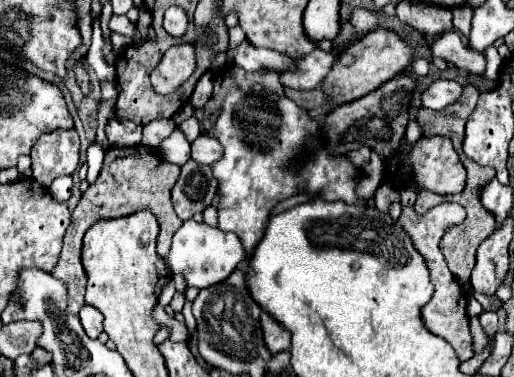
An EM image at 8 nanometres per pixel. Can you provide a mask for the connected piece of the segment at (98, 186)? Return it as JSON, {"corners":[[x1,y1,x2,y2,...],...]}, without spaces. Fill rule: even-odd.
{"corners":[[142,146,140,150,120,150,120,148,108,148,104,166,100,170,100,176,94,184,88,186,88,190,82,194,78,206,72,212,72,224,68,226,68,232,64,236,64,248,60,264,50,272,54,278,62,280,68,288,68,308,66,312,78,314,84,306,84,292,86,292,86,272,82,268,82,236,86,230,96,222,98,218,120,218,134,214,138,210,150,210,160,220,160,236,158,236,158,254,166,256,170,248,170,240,174,232,182,226,180,218,174,212,174,206,170,202,170,190,176,184,180,176,180,166,166,162,158,150,152,150,148,146],[120,182,126,182,126,186,120,186]]}

